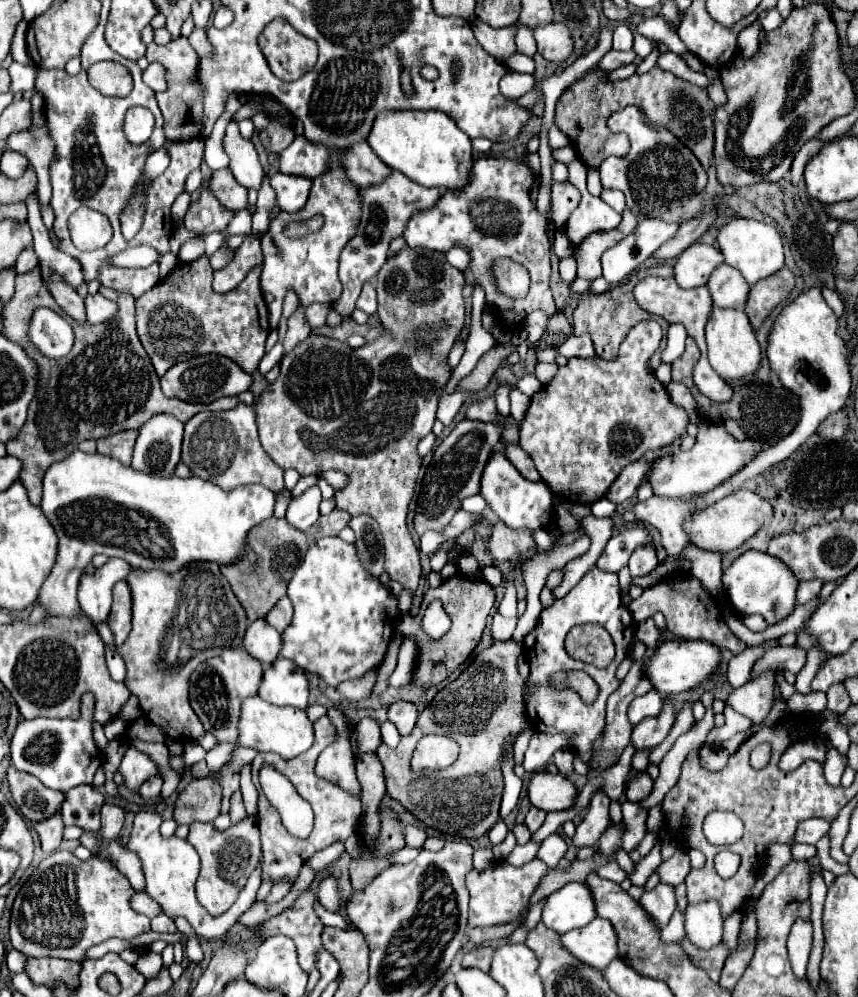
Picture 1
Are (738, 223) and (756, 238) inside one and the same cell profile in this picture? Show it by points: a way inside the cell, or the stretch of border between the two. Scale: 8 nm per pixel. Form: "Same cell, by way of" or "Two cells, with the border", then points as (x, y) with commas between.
Same cell, by way of (744, 237)

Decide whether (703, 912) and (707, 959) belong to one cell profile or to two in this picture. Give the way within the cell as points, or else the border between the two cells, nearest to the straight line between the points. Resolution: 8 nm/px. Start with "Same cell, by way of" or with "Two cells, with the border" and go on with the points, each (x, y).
Two cells, with the border (686, 937), (689, 937), (693, 944), (702, 949), (713, 948), (713, 946), (722, 941)

